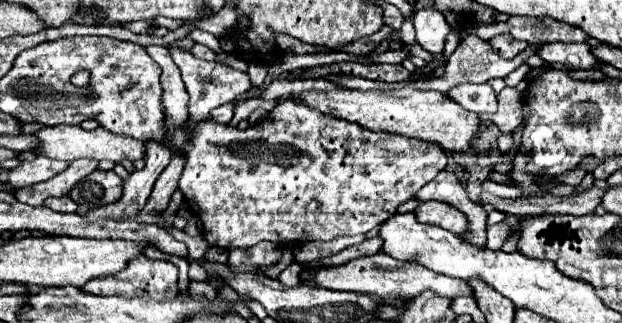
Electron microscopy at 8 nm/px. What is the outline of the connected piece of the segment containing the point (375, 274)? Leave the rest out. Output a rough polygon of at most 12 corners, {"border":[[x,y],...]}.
{"border":[[379,251],[321,269],[309,285],[375,297],[471,295],[463,279]]}

